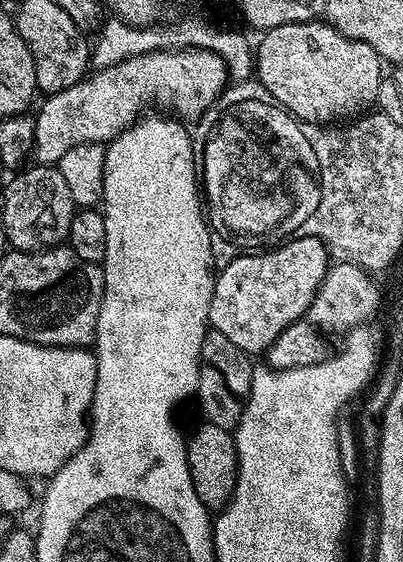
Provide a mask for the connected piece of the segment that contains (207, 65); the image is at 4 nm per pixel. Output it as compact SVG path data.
M199 49L151 51L93 70L79 83L70 85L70 89L62 89L43 100L40 112L34 115L36 128L31 158L40 165L56 165L75 147L85 147L87 143L107 145L136 122L141 112L148 109L143 107L151 103L157 103L160 109L173 107L180 117L199 117L229 83L228 67L222 57Z

